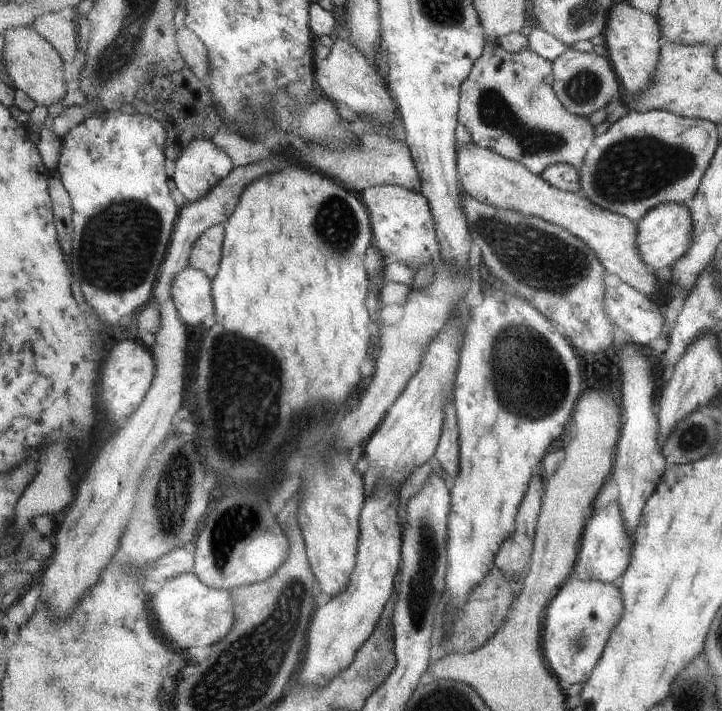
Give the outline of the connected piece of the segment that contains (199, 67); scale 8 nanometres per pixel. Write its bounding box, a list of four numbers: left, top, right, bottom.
[176,24,210,80]

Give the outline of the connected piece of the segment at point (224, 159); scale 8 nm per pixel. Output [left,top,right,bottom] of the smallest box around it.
[173,139,235,202]

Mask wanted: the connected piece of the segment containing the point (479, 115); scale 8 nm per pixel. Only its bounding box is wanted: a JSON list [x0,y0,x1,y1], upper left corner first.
[458,40,595,176]

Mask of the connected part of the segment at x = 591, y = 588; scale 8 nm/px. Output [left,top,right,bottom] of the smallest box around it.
[545,573,625,687]

